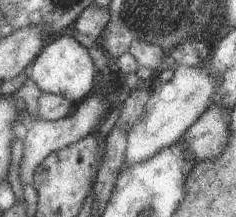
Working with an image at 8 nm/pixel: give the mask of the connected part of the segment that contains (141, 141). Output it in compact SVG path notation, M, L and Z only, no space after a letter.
M178 65L174 71L173 79L167 83L152 82L150 84L152 94L144 112L127 132L128 144L124 154L124 163L118 170L118 176L124 168L144 162L152 158L158 150L176 144L212 104L214 94L216 94L216 80L210 68L204 68L204 65L198 67Z

